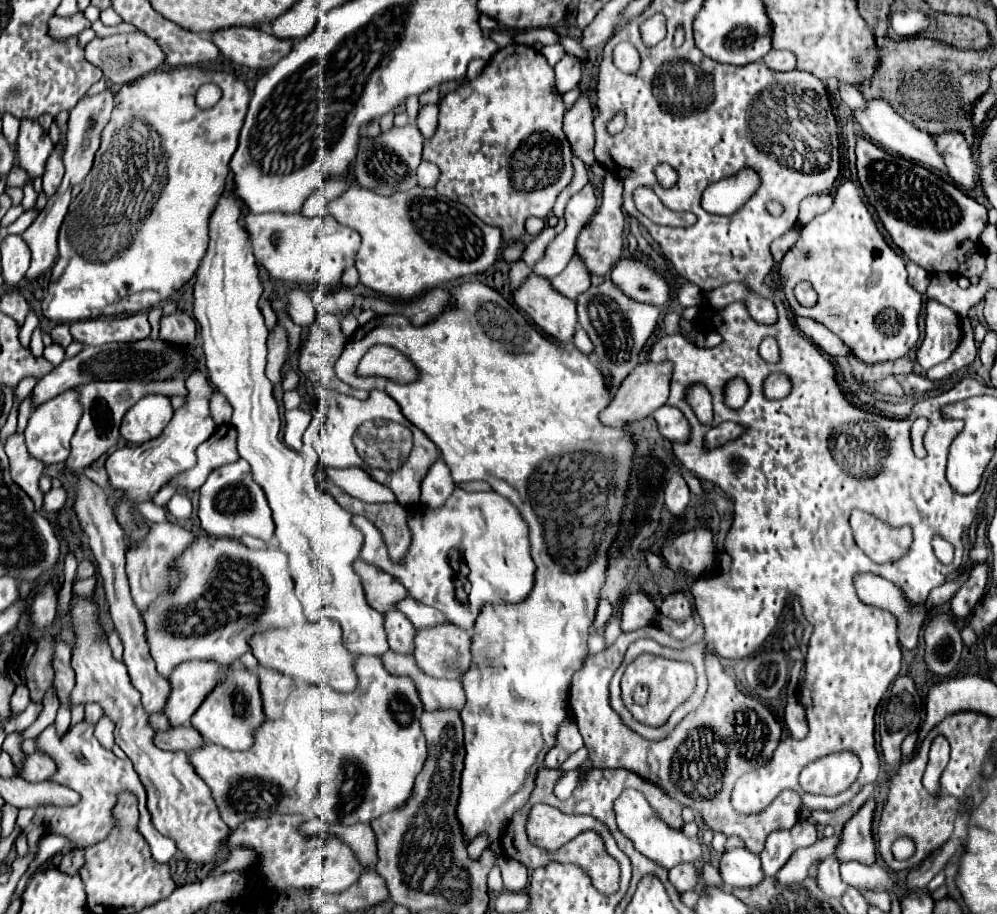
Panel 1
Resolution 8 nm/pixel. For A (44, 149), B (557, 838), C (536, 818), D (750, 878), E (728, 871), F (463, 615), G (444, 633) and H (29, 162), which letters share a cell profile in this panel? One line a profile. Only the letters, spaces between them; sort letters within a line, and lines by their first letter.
A H
B C
D E
F
G

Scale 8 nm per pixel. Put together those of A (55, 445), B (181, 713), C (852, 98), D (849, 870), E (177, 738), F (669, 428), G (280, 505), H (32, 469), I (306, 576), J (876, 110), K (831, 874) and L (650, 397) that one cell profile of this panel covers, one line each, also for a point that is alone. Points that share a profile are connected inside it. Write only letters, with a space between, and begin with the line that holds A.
A
B
C
D
E
F
G I
H
J
K
L

